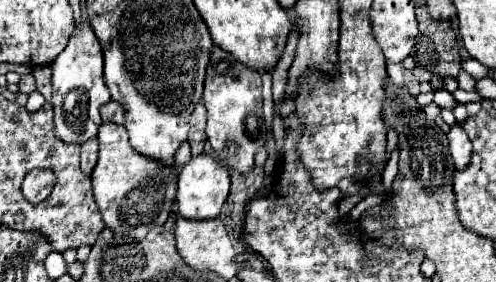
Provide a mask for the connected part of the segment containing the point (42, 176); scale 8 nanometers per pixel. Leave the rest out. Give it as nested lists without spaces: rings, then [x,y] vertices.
[[[34,169],[26,175],[22,183],[22,193],[28,201],[40,203],[40,199],[46,199],[54,185],[54,173],[46,169]]]

